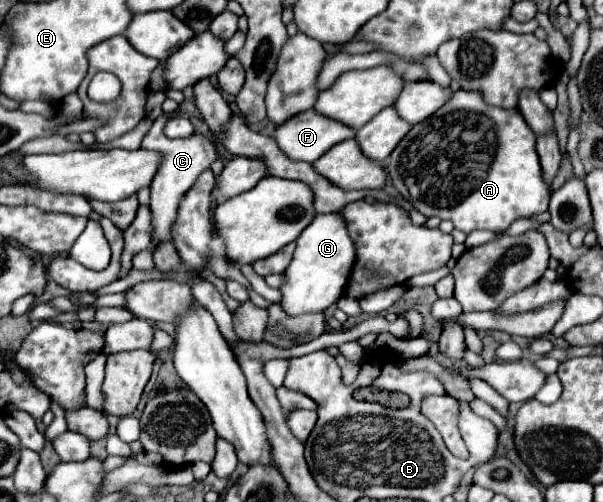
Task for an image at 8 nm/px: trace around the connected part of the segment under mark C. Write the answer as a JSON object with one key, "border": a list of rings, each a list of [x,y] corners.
{"border":[[[159,116],[155,119],[153,127],[143,137],[143,143],[141,143],[141,149],[153,149],[153,151],[161,153],[161,165],[159,165],[157,173],[153,175],[153,181],[151,181],[153,189],[151,189],[151,203],[149,203],[151,215],[153,215],[153,243],[171,239],[171,225],[173,225],[175,215],[177,215],[179,199],[195,183],[195,179],[217,159],[215,145],[205,135],[193,133],[193,137],[187,137],[187,139],[165,137],[163,127],[167,120],[168,117],[166,116]]]}

